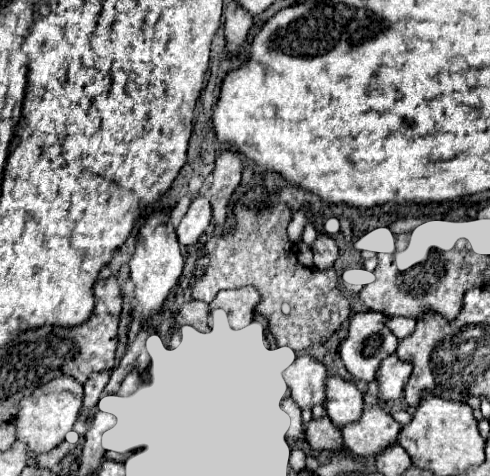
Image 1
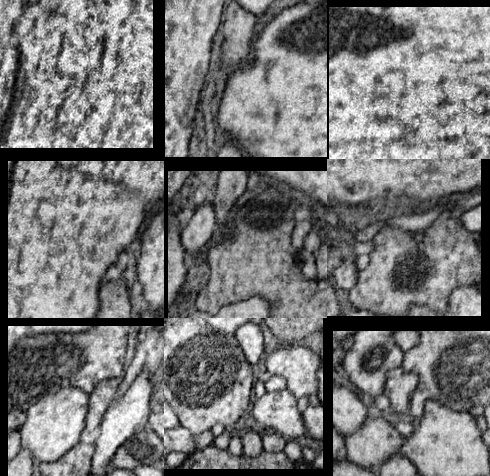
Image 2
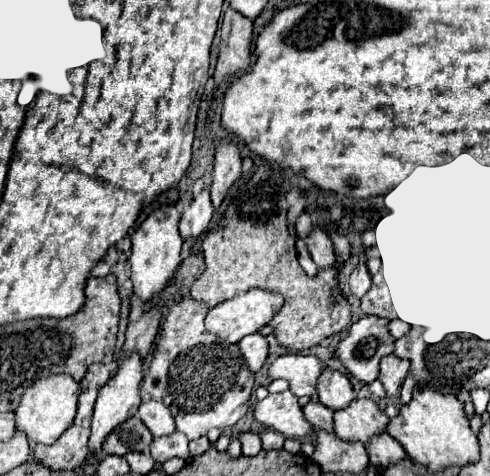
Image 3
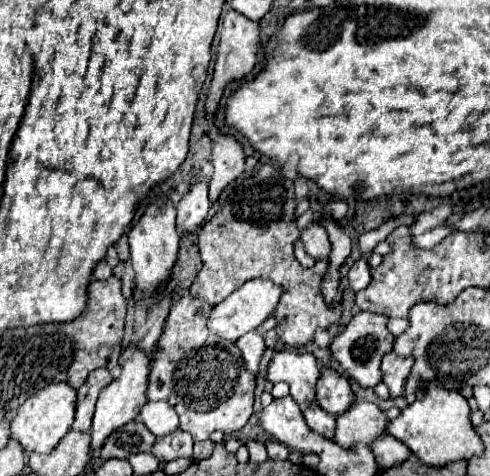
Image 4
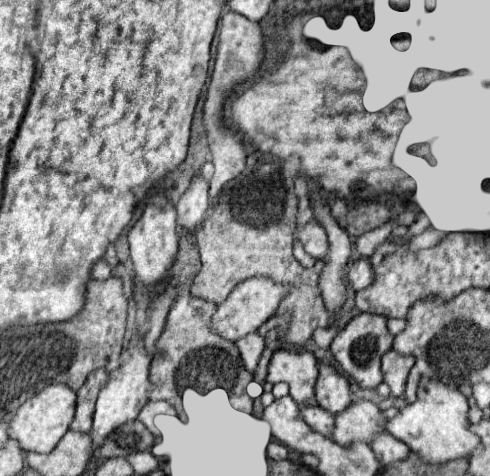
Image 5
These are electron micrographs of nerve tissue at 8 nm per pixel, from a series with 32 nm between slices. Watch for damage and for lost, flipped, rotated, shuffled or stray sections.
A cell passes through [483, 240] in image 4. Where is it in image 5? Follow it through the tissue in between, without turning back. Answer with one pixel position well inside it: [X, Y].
[463, 261]

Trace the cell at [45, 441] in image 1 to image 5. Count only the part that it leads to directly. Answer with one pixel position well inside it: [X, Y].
[38, 425]

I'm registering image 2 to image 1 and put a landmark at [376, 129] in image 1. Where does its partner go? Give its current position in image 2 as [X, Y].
[378, 136]

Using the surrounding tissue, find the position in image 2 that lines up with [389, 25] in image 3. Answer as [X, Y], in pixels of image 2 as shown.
[400, 35]

